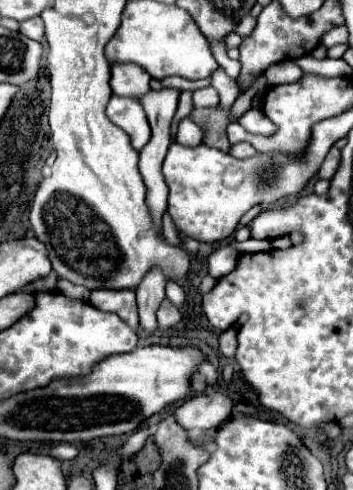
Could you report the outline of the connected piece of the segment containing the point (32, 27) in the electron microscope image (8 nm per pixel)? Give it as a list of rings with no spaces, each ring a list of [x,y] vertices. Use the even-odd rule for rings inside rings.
[[[31,17],[27,21],[23,21],[19,25],[19,31],[25,35],[25,37],[31,37],[35,41],[41,41],[43,39],[43,21],[41,17]]]

